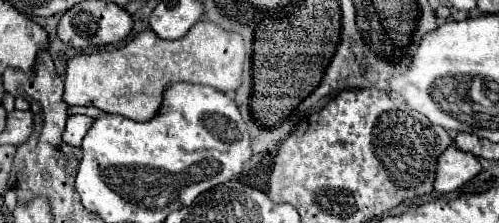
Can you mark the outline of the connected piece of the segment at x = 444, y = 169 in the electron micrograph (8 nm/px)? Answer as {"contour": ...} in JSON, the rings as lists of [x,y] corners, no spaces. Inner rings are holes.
{"contour":[[[451,145],[451,149],[447,149],[439,157],[435,191],[437,193],[457,191],[465,183],[469,183],[473,177],[477,177],[481,171],[483,171],[483,165],[475,155],[465,153],[461,149],[457,149],[455,145]]]}

